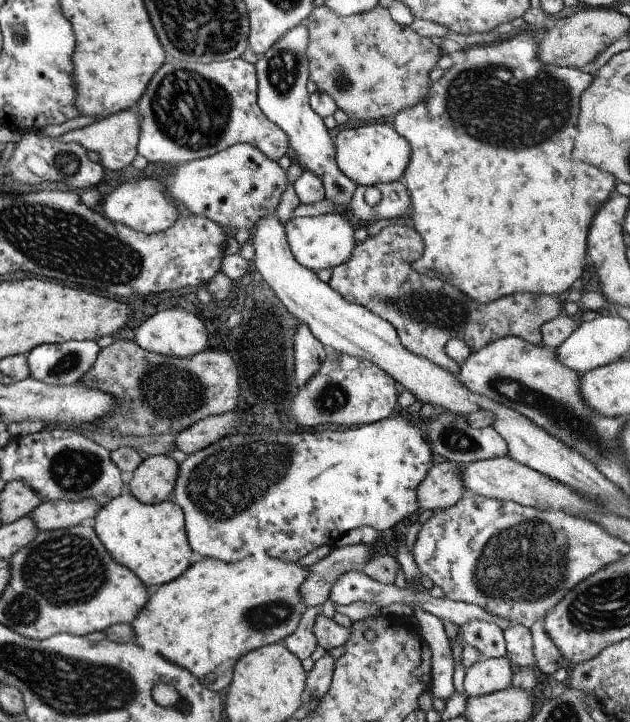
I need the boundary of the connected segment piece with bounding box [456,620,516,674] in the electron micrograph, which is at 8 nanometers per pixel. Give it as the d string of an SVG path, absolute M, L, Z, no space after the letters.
M470 620L470 622L459 625L456 636L460 636L464 640L465 646L474 646L485 659L506 658L510 662L512 674L516 672L516 666L508 658L504 630L494 622Z

